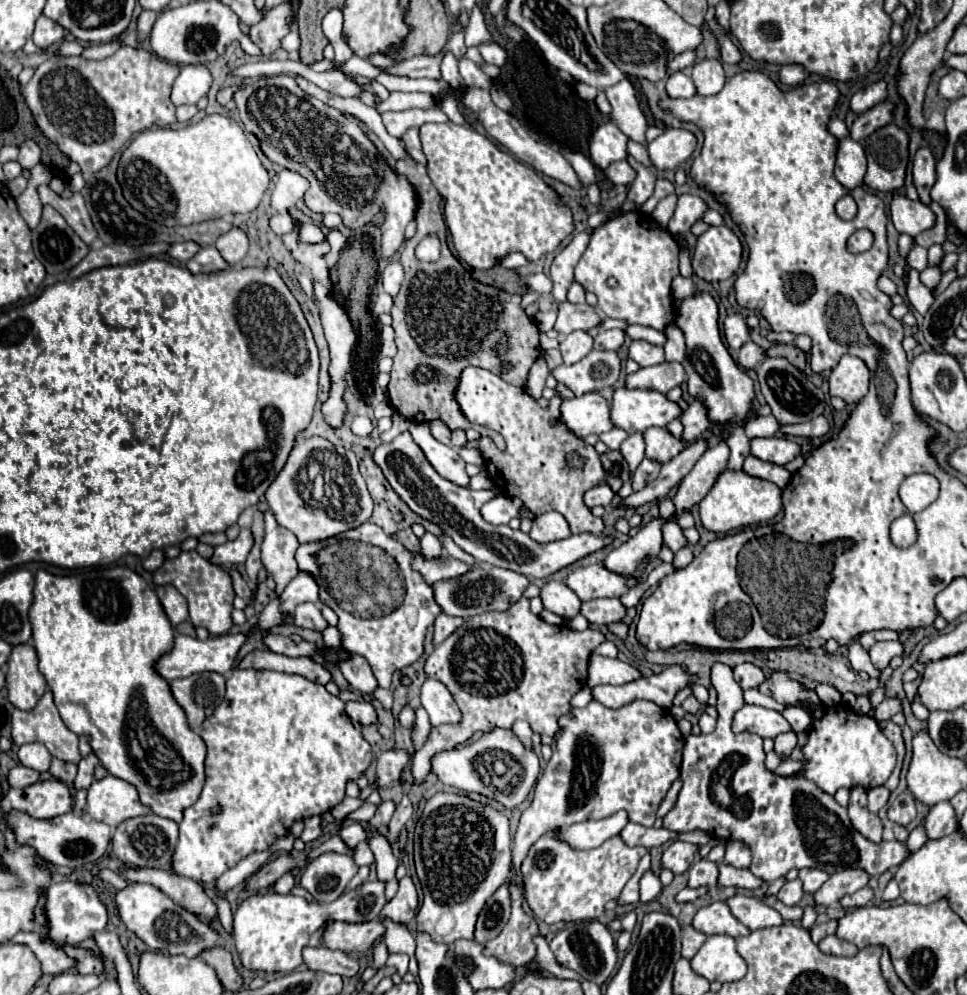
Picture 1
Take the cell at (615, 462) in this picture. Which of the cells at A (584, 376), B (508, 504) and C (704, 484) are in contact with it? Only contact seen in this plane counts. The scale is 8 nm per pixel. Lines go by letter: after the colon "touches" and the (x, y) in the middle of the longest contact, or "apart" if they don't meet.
A: apart
B: apart
C: apart

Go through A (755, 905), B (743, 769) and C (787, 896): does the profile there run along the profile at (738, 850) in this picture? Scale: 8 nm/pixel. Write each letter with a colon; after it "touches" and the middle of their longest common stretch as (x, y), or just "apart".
A: apart
B: touches (747, 845)
C: apart

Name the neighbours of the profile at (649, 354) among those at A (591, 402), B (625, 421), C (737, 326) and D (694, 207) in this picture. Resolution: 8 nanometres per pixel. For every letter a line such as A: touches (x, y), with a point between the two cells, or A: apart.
A: apart
B: apart
C: apart
D: apart

